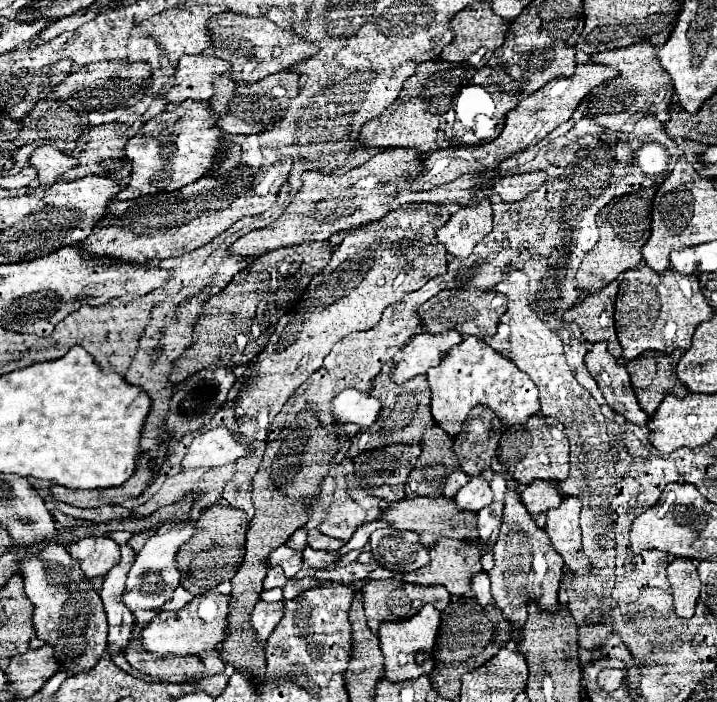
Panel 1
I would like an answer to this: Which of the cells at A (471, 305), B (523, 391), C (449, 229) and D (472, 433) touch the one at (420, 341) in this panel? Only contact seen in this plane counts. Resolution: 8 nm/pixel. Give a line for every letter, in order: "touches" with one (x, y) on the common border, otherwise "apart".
A: touches (442, 332)
B: touches (443, 356)
C: apart
D: apart

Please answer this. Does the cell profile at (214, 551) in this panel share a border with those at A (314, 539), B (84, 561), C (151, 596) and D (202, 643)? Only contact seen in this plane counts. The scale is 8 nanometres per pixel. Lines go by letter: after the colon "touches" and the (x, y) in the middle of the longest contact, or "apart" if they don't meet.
A: apart
B: apart
C: touches (179, 551)
D: touches (204, 592)

